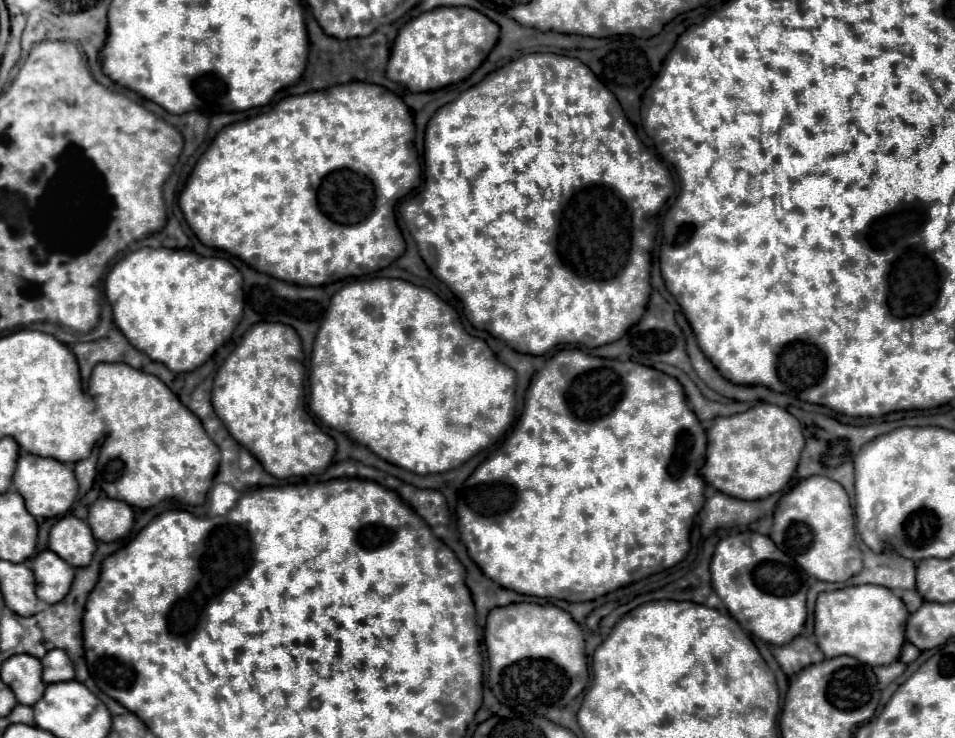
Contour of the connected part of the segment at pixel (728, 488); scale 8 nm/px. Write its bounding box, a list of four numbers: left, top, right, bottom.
[700,402,804,500]

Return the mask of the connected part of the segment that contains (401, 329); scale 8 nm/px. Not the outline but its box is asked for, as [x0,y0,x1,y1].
[310,278,516,474]

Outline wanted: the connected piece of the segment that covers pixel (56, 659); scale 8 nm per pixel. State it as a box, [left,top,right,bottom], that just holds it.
[42,650,74,684]

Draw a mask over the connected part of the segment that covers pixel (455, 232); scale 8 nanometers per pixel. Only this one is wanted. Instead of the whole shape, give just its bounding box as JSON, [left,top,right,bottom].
[400,52,674,356]

